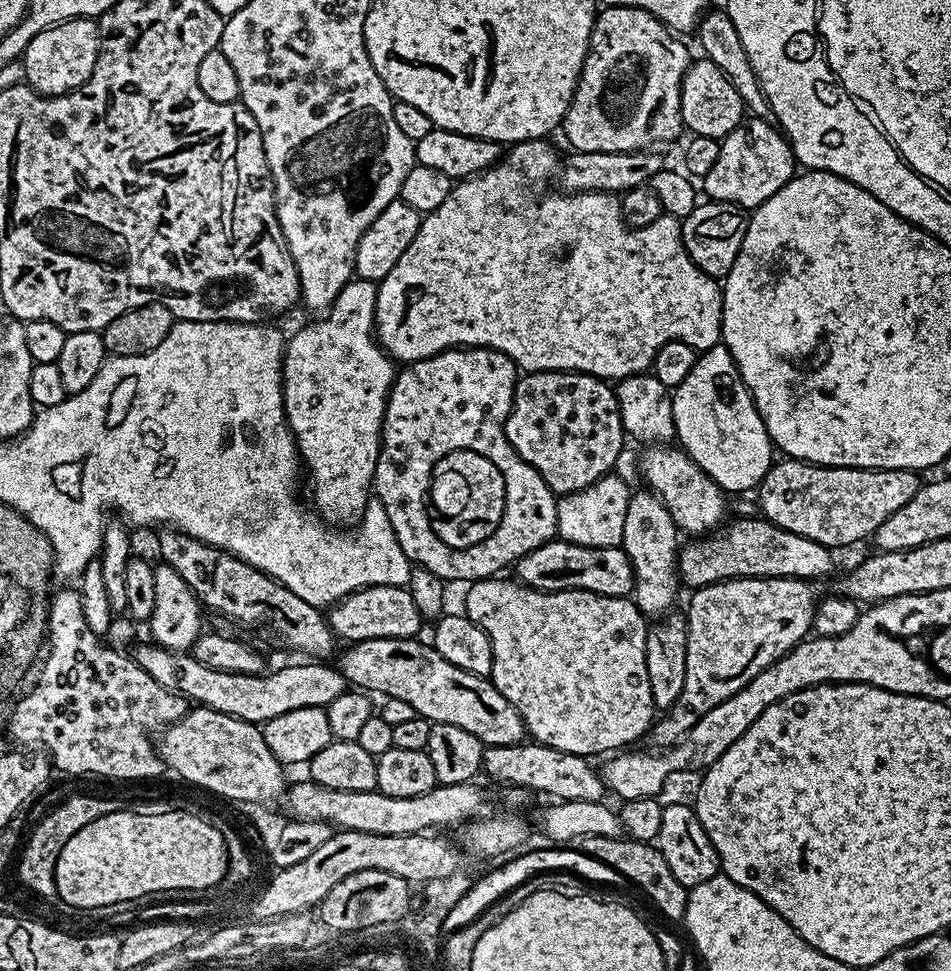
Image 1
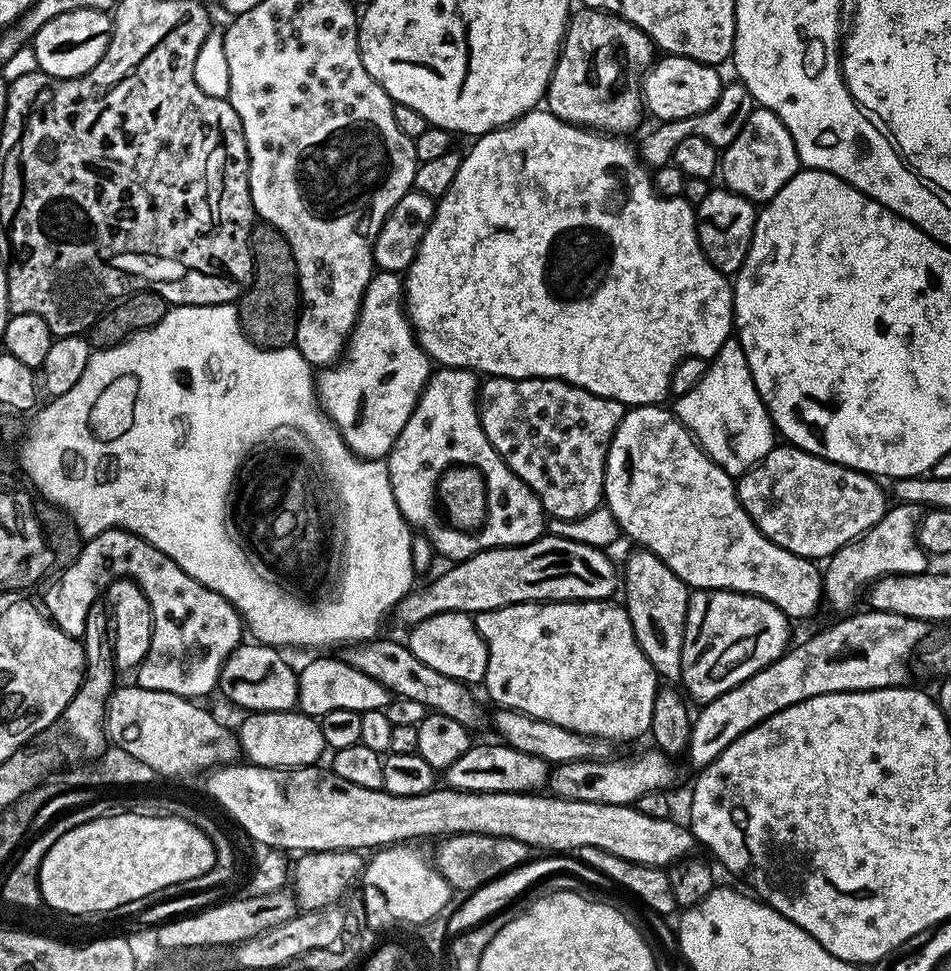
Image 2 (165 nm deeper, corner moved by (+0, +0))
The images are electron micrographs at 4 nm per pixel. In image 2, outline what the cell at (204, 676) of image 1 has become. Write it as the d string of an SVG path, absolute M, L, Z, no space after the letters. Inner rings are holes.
M320 654L317 660L312 660L303 669L299 669L300 685L298 686L298 708L306 716L317 718L325 716L330 710L354 710L355 712L369 712L375 708L387 709L390 701L388 687L382 682L370 678L362 670L356 670L352 664L347 664L342 658L336 660L332 654Z

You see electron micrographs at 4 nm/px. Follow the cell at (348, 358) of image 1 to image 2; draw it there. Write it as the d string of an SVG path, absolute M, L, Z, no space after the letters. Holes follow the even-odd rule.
M376 270L366 286L356 325L352 327L340 359L325 367L321 376L319 373L315 377L318 403L355 456L361 460L384 460L392 451L398 434L402 434L402 426L406 426L433 371L434 361L424 353L424 348L417 342L412 330L412 323L408 321L401 273Z

